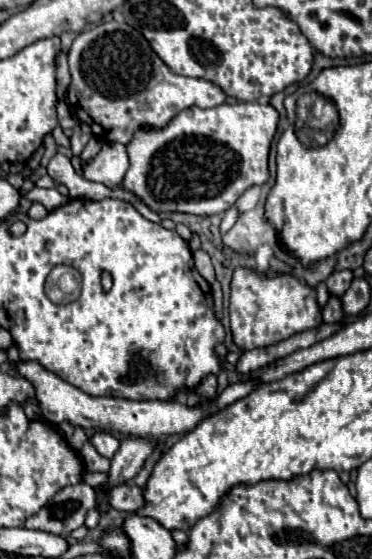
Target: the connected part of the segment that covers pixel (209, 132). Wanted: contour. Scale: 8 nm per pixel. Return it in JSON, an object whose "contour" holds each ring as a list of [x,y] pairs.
{"contour":[[[235,102],[205,110],[187,108],[161,130],[135,132],[127,146],[131,166],[123,186],[137,194],[153,212],[221,214],[249,186],[269,180],[267,160],[277,122],[279,112],[265,102]]]}

